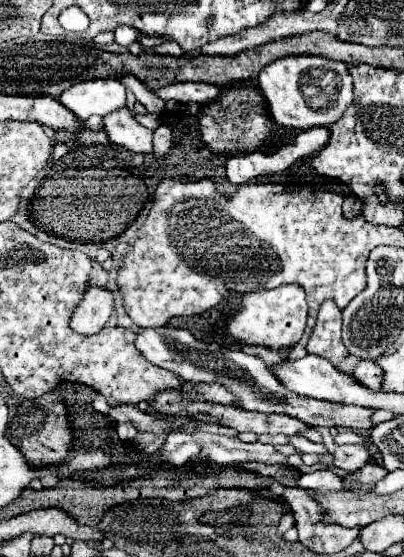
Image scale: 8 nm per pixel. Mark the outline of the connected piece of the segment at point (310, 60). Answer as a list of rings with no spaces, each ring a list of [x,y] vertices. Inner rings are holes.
[[[288,55],[264,67],[258,75],[258,85],[268,101],[270,115],[278,125],[296,129],[330,127],[354,101],[348,69],[348,63],[324,59],[320,55]]]

